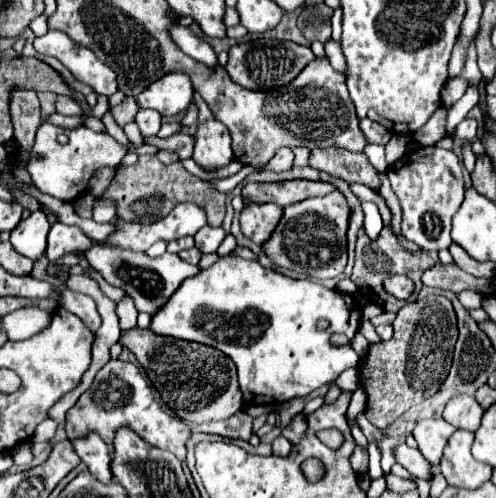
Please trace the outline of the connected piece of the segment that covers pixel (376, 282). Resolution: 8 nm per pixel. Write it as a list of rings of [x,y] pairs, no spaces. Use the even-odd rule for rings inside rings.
[[[384,227],[384,229],[382,229],[382,233],[380,233],[380,237],[378,237],[376,243],[372,243],[372,241],[368,239],[368,235],[364,233],[364,229],[362,229],[362,231],[358,233],[358,243],[356,243],[356,263],[354,263],[352,281],[356,283],[356,287],[360,289],[360,293],[362,293],[368,301],[380,305],[384,311],[398,313],[398,311],[406,305],[406,301],[400,301],[400,299],[388,295],[388,293],[384,291],[384,279],[390,277],[390,275],[406,275],[406,277],[410,277],[410,279],[414,281],[416,293],[418,293],[420,287],[422,287],[420,277],[422,277],[422,273],[424,273],[426,269],[430,269],[432,265],[434,265],[434,259],[430,259],[428,253],[422,251],[422,253],[412,255],[412,253],[404,251],[404,249],[398,245],[398,239],[396,239],[396,235],[394,235],[394,231],[392,231],[390,227]]]

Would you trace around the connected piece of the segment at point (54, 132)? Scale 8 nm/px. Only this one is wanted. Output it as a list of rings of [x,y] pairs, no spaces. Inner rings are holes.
[[[44,121],[36,131],[34,147],[30,151],[30,159],[26,161],[26,171],[30,171],[30,179],[40,191],[72,203],[88,191],[88,181],[96,169],[116,167],[126,153],[126,149],[106,132],[92,131],[82,125],[76,129],[64,129]],[[60,135],[66,135],[66,143],[58,141]]]

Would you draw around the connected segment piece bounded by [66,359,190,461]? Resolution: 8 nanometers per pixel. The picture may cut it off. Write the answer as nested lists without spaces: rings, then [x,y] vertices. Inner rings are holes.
[[[112,359],[96,373],[90,389],[82,393],[76,405],[66,413],[66,435],[68,439],[78,439],[94,431],[108,447],[112,447],[114,435],[120,427],[132,429],[152,447],[166,449],[174,453],[180,461],[186,461],[186,443],[190,439],[190,427],[182,419],[178,419],[173,411],[154,401],[148,381],[140,375],[140,369],[134,363]]]

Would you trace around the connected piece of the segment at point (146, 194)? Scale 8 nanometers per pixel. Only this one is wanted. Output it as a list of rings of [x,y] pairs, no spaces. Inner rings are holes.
[[[142,155],[134,165],[122,167],[116,171],[110,187],[104,191],[106,199],[114,199],[118,205],[118,217],[124,221],[138,221],[138,223],[152,223],[166,217],[178,203],[194,203],[206,211],[208,225],[222,225],[224,219],[224,193],[218,193],[212,185],[202,181],[200,177],[188,173],[182,163],[162,165],[156,155]]]

